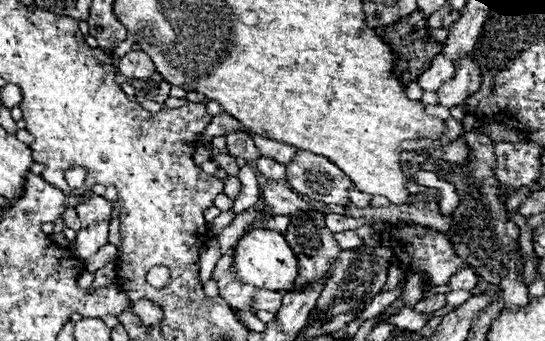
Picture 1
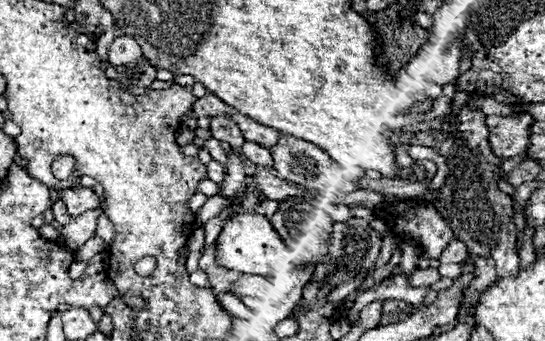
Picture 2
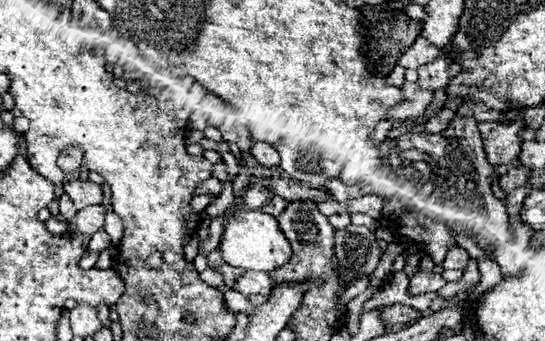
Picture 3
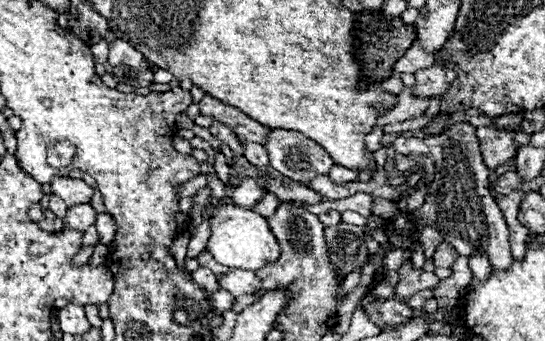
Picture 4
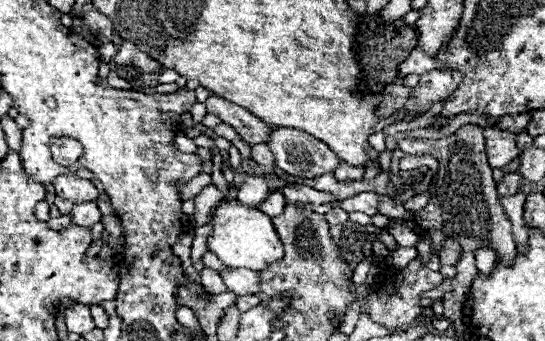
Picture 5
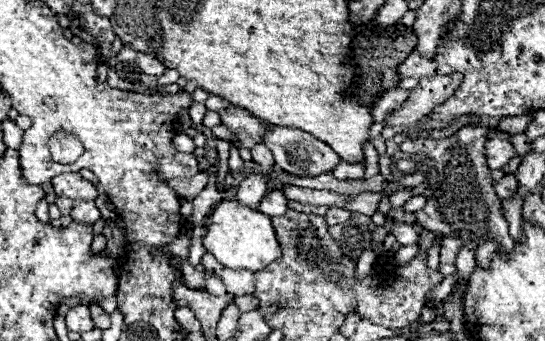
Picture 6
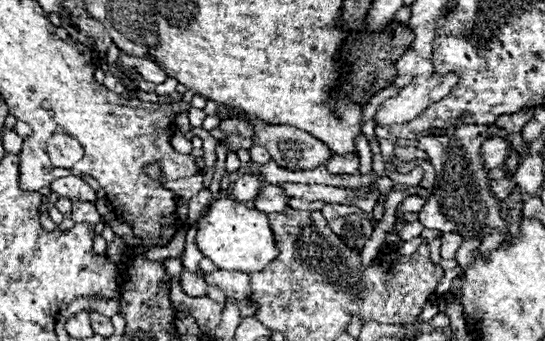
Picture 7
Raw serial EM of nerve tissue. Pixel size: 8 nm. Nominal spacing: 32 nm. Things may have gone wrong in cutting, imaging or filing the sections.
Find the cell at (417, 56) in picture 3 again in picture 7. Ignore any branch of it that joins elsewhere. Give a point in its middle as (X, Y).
(411, 64)

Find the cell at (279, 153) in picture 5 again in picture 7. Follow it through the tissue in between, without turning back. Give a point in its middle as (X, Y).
(294, 150)

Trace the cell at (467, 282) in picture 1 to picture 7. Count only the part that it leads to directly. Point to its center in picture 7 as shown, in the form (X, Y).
(451, 242)

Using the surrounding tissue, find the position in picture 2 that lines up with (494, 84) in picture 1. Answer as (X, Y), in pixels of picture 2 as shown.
(487, 59)

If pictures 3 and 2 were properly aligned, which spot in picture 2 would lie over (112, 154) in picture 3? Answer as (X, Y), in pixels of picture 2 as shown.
(104, 158)

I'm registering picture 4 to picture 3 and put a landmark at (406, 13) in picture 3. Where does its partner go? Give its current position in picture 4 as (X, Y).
(404, 16)

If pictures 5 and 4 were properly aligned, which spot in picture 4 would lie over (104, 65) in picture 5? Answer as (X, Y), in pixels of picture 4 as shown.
(98, 66)

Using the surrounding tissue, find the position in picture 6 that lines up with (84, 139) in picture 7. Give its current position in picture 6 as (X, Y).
(85, 134)

